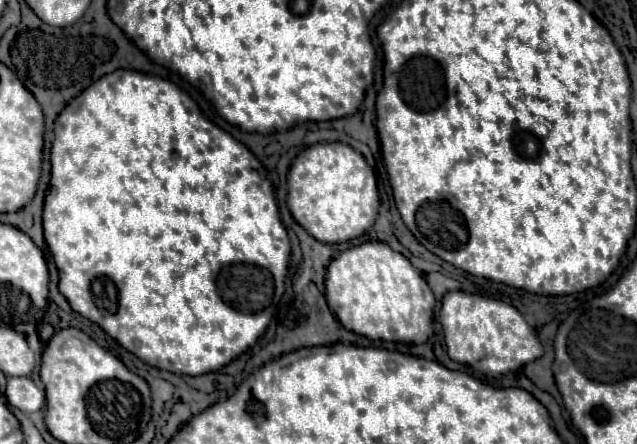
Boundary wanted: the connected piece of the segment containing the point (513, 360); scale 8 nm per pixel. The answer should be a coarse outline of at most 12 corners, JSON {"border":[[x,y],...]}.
{"border":[[447,292],[449,358],[501,376],[543,356],[521,312]]}

